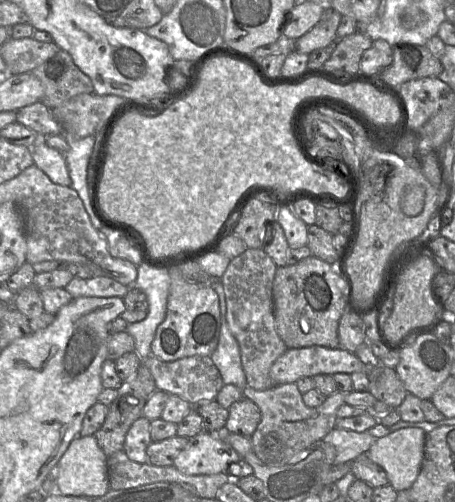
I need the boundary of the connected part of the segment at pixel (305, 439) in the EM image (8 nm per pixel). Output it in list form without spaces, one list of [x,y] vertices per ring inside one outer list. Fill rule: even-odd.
[[[295,383],[276,385],[266,390],[255,390],[246,386],[242,389],[242,394],[254,402],[261,413],[261,420],[250,437],[252,451],[265,465],[279,467],[289,463],[296,454],[319,443],[335,428],[337,411],[345,404],[347,393],[336,392],[315,408],[304,404]]]

